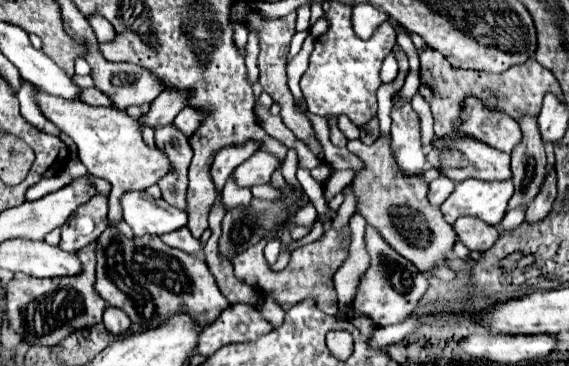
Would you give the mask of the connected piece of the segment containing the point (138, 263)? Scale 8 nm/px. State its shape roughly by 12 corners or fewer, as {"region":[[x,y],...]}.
{"region":[[160,236],[96,240],[96,292],[142,330],[230,302]]}

